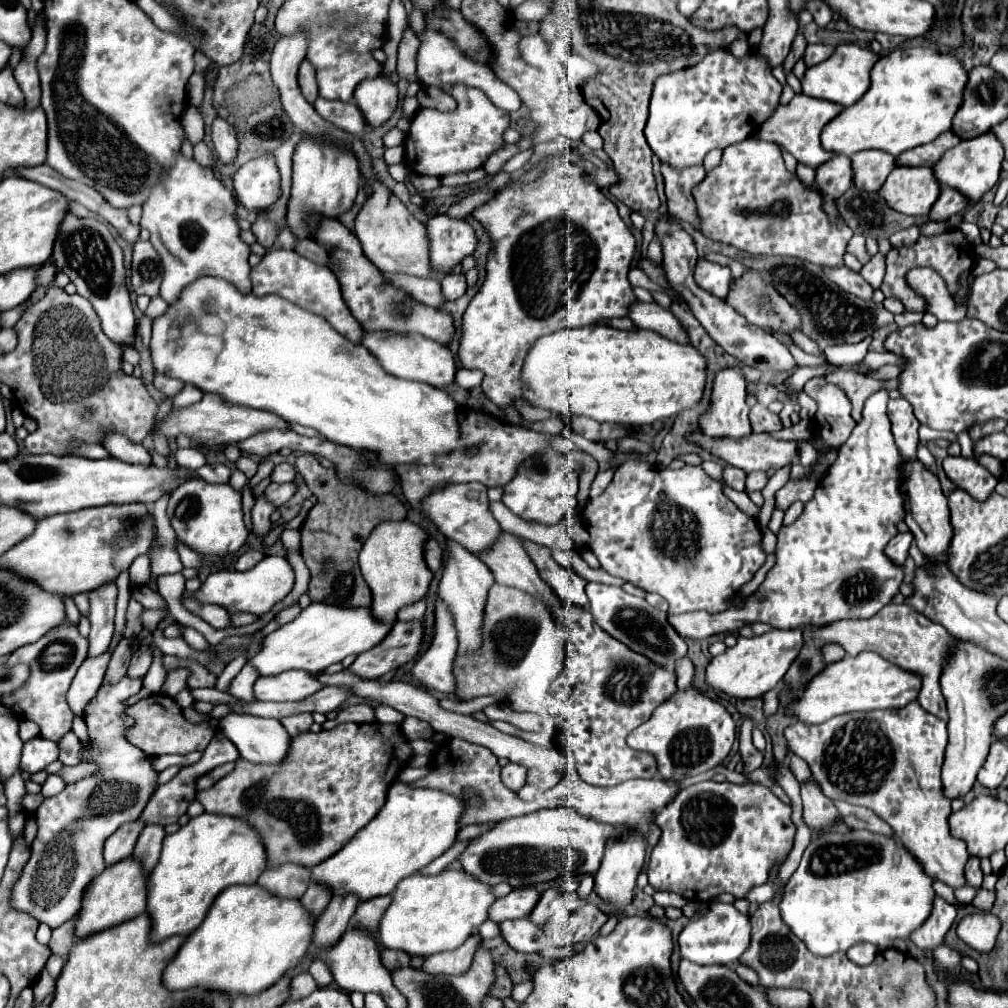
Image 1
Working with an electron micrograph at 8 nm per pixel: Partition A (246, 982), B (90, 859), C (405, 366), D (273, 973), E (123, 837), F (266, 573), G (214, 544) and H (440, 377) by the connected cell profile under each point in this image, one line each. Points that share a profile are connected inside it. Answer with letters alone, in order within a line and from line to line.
A D
B
C H
E
F
G

